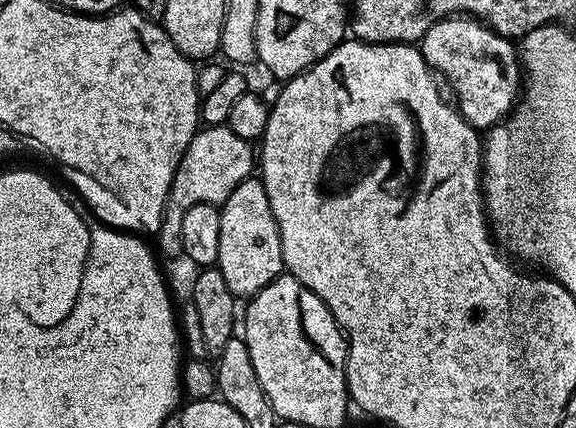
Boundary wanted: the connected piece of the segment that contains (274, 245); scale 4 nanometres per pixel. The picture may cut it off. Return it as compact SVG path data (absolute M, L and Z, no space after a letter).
M250 177L241 181L222 203L219 216L221 249L217 266L221 277L225 277L225 285L229 285L235 296L255 295L277 276L284 274L281 237L262 178Z

